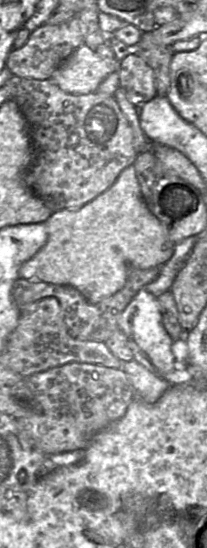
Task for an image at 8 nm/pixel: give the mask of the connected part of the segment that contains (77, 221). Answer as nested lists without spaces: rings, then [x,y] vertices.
[[[134,165],[124,168],[115,182],[103,193],[78,209],[53,212],[45,221],[47,240],[43,247],[19,268],[19,277],[29,281],[43,281],[68,285],[77,289],[91,303],[99,303],[125,285],[132,269],[162,266],[173,255],[174,245],[162,223],[148,209],[140,190]]]

